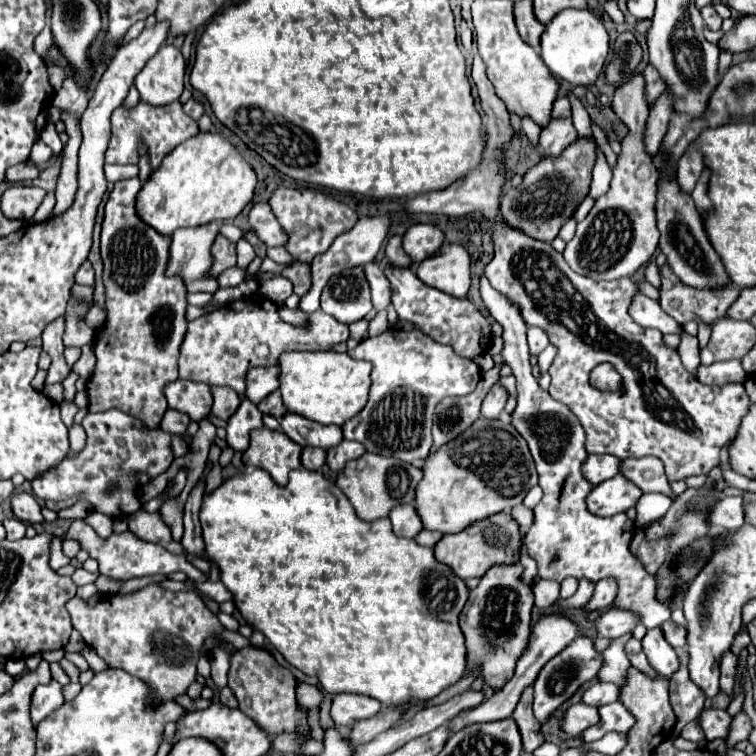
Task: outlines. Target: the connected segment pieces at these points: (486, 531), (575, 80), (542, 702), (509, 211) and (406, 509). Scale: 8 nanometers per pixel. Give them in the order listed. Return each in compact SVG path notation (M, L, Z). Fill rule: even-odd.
M498 512L494 516L470 524L458 534L444 534L434 546L434 554L440 562L448 564L462 580L466 580L484 576L486 570L496 564L516 564L520 558L520 546L522 546L522 532L518 522L510 514Z
M568 8L558 12L552 18L552 22L546 26L540 42L540 56L554 76L564 78L574 86L590 88L596 84L604 68L608 56L608 40L610 36L596 14L592 14L590 10Z
M578 638L570 642L564 650L566 652L558 652L558 656L554 656L554 660L550 660L546 668L542 668L542 672L538 674L538 680L534 682L534 716L540 722L546 722L550 714L562 702L566 702L584 682L590 682L602 666L602 654L594 650L592 638Z
M578 138L576 144L570 144L570 148L566 148L562 156L558 156L558 160L540 160L532 170L526 172L522 180L522 188L518 186L506 192L506 196L502 198L502 216L506 216L510 224L518 224L518 228L522 228L522 232L526 232L528 236L534 236L536 240L552 242L558 236L560 226L576 212L578 204L588 196L594 160L596 160L596 144L594 140L588 140L588 138Z
M400 504L392 508L390 520L392 520L394 534L402 538L416 538L416 534L424 528L414 504Z

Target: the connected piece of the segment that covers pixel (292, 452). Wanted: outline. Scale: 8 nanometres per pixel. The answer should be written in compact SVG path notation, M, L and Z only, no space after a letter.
M260 428L250 432L250 446L242 454L242 460L246 466L264 468L282 486L288 474L300 466L300 452L302 446L294 444L284 432Z

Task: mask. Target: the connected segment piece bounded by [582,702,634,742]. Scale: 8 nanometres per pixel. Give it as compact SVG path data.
M620 702L600 706L598 714L600 714L600 722L584 732L582 736L584 742L600 740L608 732L628 732L634 724L634 718L630 716L630 712L626 712L626 708Z

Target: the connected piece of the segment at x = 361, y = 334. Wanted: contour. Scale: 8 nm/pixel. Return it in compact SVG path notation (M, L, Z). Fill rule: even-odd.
M366 320L352 322L348 328L350 328L350 336L352 336L356 342L360 342L360 340L364 340L364 338L368 336L368 322L366 322Z

